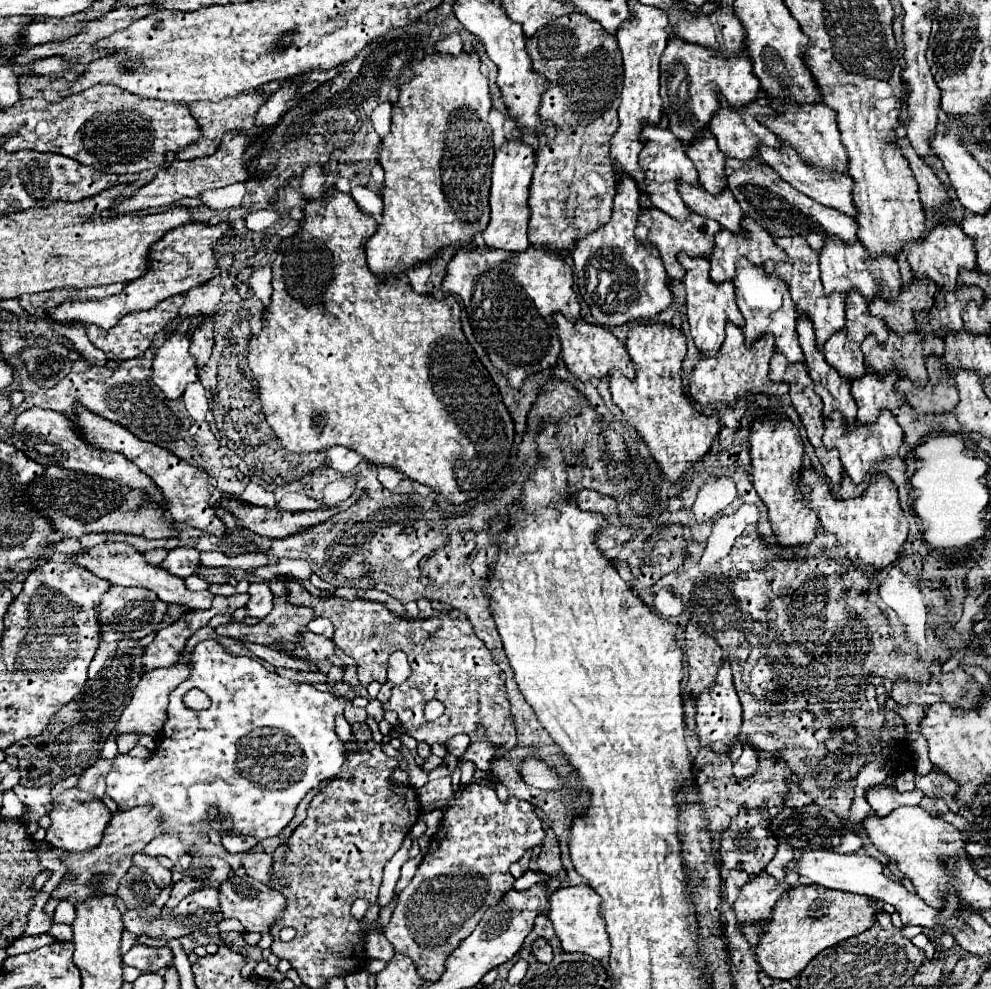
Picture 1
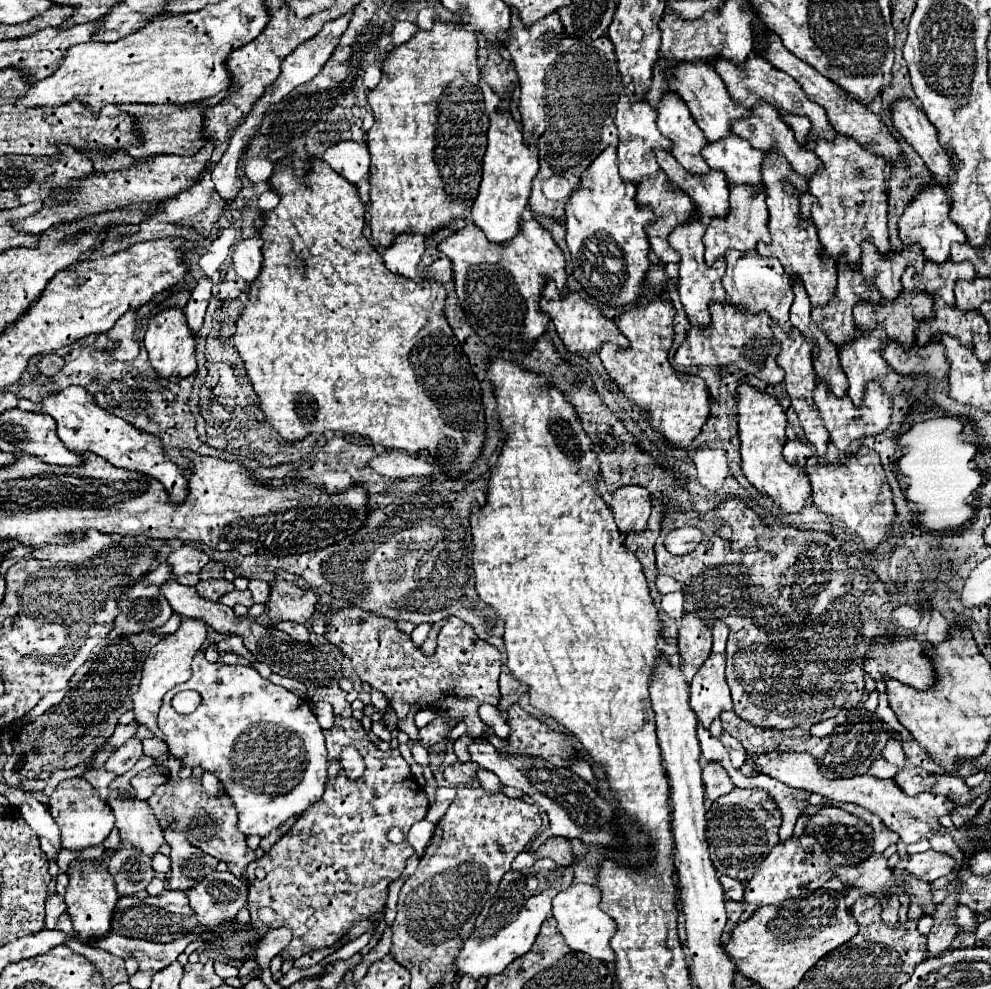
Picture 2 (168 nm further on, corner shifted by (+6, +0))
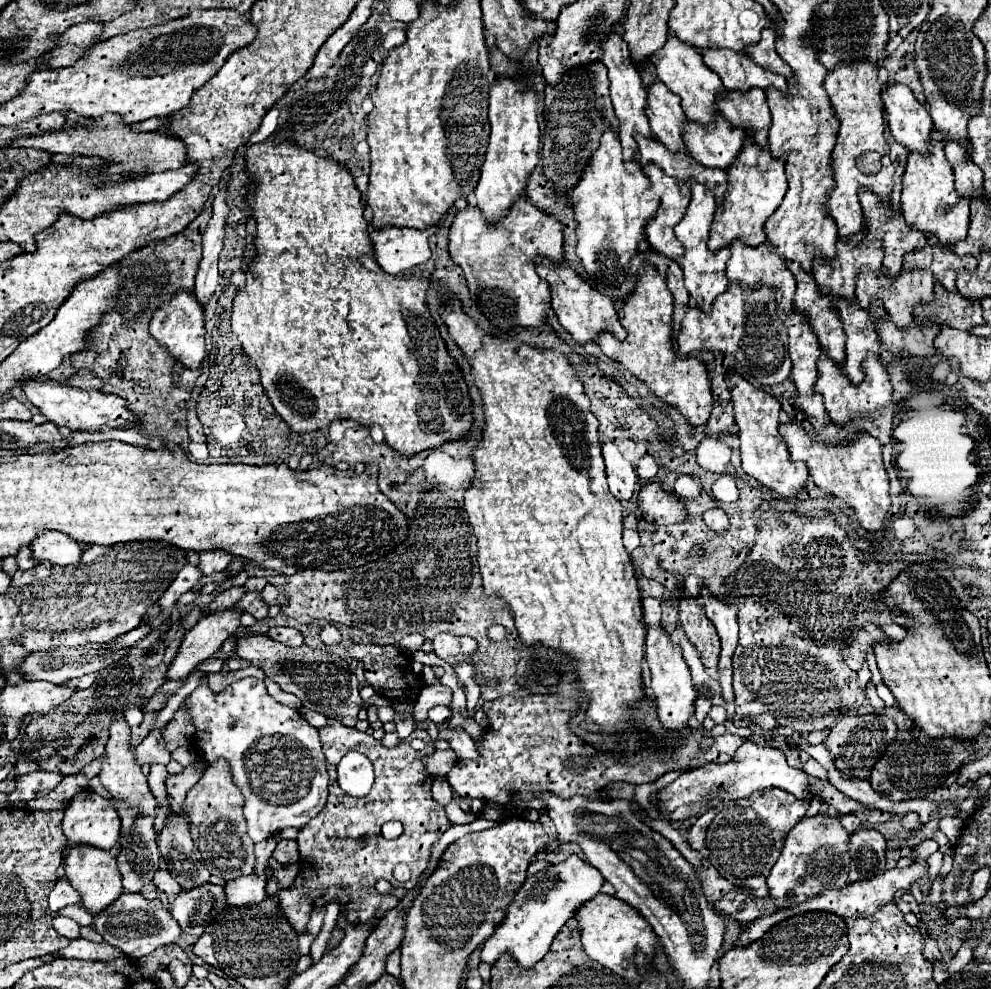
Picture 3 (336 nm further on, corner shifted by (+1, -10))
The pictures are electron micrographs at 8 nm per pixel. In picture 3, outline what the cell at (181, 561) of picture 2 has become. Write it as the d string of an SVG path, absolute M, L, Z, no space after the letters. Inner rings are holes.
M202 552L198 566L200 566L202 574L210 576L214 572L226 570L230 560L232 560L232 554L228 554L228 552Z

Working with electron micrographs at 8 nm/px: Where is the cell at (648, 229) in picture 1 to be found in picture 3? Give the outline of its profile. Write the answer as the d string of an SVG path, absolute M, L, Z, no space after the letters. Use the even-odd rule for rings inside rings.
M646 164L644 172L648 174L654 192L660 196L660 206L656 216L646 224L646 236L654 250L668 256L670 260L680 260L684 254L682 244L676 240L674 226L684 218L690 202L690 184L670 178L656 164Z

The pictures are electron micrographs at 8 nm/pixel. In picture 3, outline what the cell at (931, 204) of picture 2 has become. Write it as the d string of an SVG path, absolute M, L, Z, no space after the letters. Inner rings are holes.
M932 132L932 152L928 156L920 156L920 152L910 152L906 170L902 176L902 212L906 224L918 228L926 234L936 234L940 246L954 246L954 242L964 240L970 224L968 200L960 200L956 196L954 180L952 180L952 164L948 164L944 156L944 138L940 132Z

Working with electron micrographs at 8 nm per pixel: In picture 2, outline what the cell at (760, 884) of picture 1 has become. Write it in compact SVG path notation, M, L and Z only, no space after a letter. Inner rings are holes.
M801 834L799 838L789 838L783 844L777 844L767 858L759 864L755 876L747 882L743 902L747 906L753 906L757 910L763 904L781 904L783 900L789 898L799 898L807 892L813 892L821 888L827 880L831 880L831 870L829 870L829 858L811 834Z

